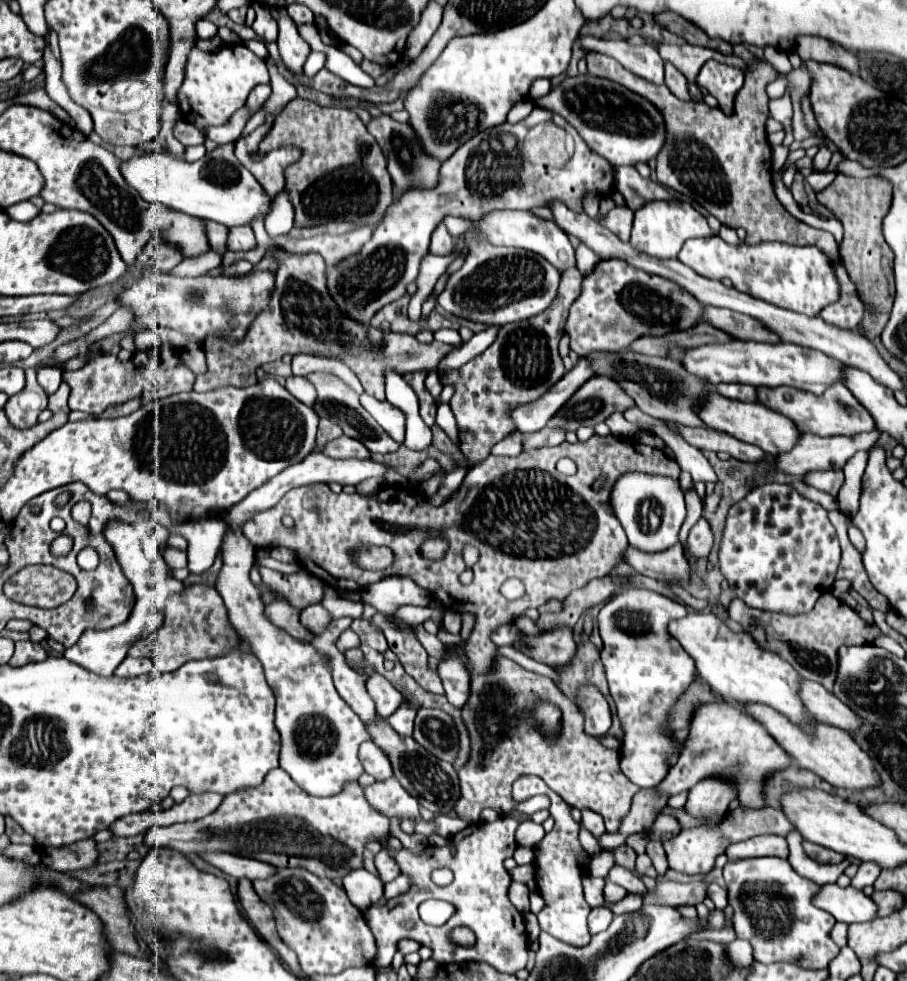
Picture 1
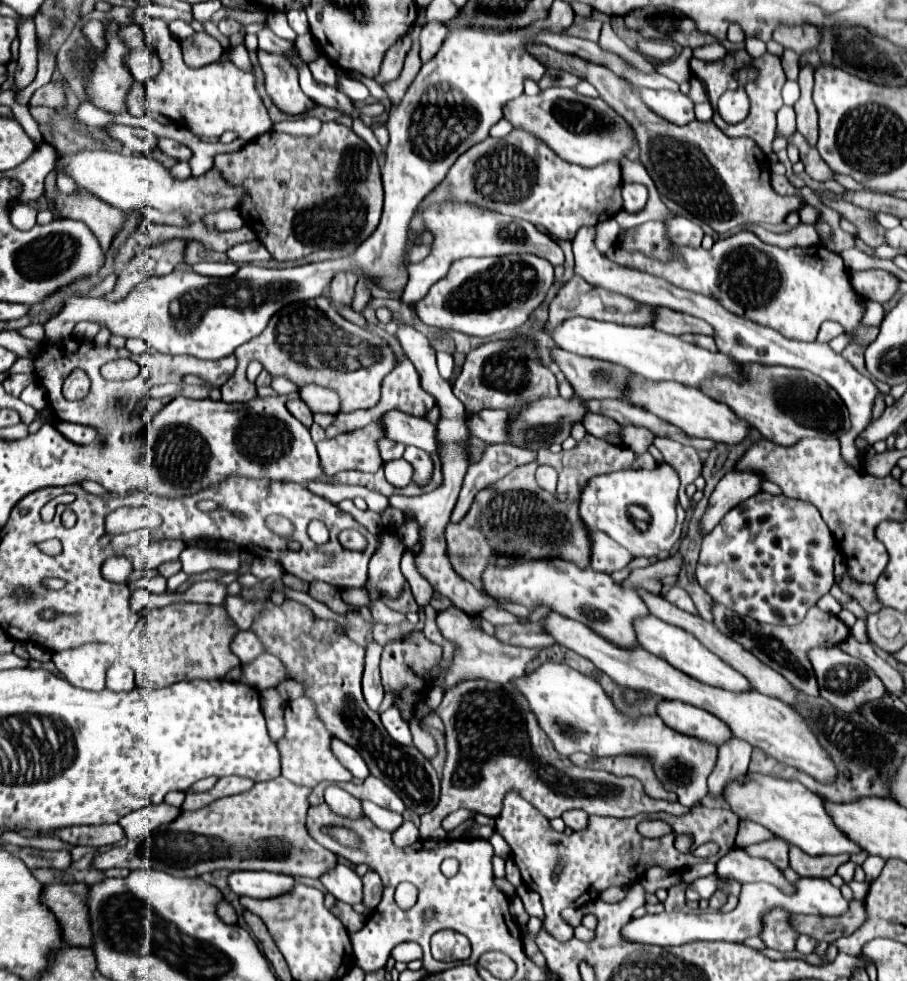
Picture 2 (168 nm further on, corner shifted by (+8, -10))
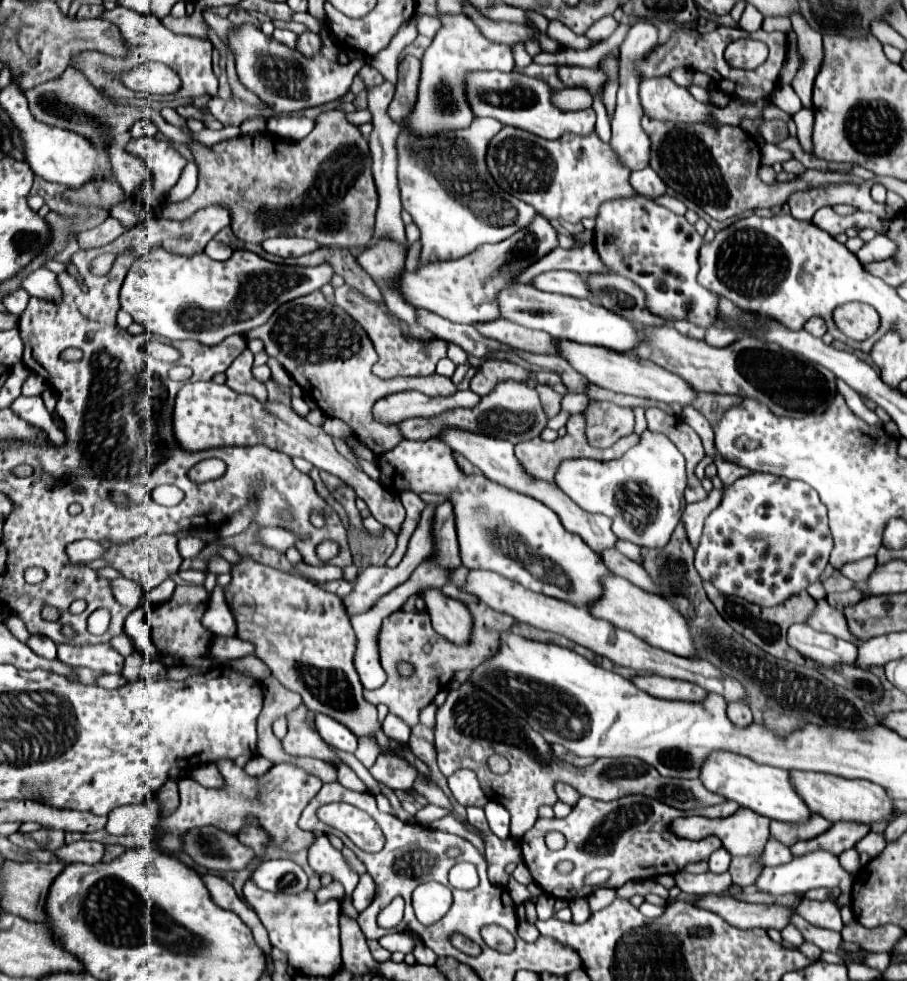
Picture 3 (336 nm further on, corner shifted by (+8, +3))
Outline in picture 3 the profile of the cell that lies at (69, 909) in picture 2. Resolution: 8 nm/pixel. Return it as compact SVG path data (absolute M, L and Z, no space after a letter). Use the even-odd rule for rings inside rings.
M5 861L5 871L3 871L3 907L5 911L13 915L23 915L25 919L33 919L37 923L49 923L49 917L45 913L43 901L57 879L61 871L65 869L63 863L39 863L39 861L29 861L29 863L15 863L15 861Z

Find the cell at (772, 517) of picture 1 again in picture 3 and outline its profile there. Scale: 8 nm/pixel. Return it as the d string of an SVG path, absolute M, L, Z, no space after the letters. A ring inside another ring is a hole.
M751 473L747 477L737 479L733 485L729 485L725 489L721 505L707 517L705 529L703 529L703 535L701 535L701 543L695 551L695 569L697 569L697 573L701 575L703 581L713 583L725 595L737 595L737 597L747 599L749 603L755 603L755 605L761 605L761 607L775 607L775 605L785 603L789 597L805 591L811 583L819 581L821 573L825 571L825 567L829 563L831 549L833 549L833 537L831 537L831 531L829 531L829 523L827 523L827 507L821 503L821 499L819 499L817 491L813 491L813 487L809 487L803 481L791 481L791 479L785 479L785 477L771 475L771 473Z

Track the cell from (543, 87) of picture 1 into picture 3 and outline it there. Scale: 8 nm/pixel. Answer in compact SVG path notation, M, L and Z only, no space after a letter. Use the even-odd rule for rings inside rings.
M523 45L513 47L513 53L515 53L515 65L517 65L519 69L525 69L525 67L529 67L529 65L531 65L531 61L533 61L533 59L525 53Z

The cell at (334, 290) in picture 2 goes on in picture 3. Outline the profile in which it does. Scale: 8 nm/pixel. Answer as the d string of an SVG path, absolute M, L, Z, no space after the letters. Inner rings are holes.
M337 287L335 289L335 305L339 305L343 311L347 311L353 319L357 319L369 337L373 339L375 351L379 355L379 361L373 367L373 373L381 379L395 379L395 377L425 377L435 373L435 365L439 359L445 357L447 343L441 339L435 339L433 343L417 343L415 339L409 339L405 335L405 327L385 311L385 303L371 303L365 295L353 291L353 287Z

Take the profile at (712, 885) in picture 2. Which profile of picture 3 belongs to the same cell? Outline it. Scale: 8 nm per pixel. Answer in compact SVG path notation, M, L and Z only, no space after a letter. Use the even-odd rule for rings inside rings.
M721 847L709 857L709 873L725 873L729 869L731 855Z

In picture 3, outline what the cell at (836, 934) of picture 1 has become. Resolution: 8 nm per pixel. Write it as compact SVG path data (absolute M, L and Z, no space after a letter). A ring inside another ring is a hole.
M795 925L785 927L785 929L781 931L781 937L783 937L785 941L789 941L793 947L801 947L801 943L805 941L805 939L803 939L803 935L801 935L801 931L799 931Z

